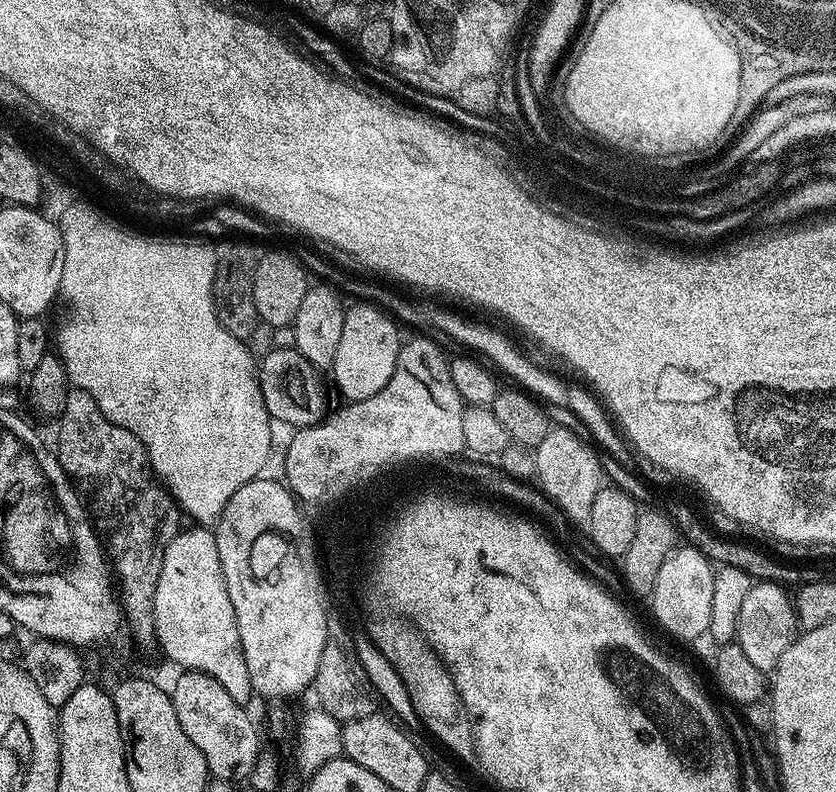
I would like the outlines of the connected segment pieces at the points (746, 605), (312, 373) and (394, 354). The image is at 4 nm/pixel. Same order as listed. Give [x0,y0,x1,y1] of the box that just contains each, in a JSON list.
[[735,582,798,674],[256,349,326,429],[330,302,402,402]]

